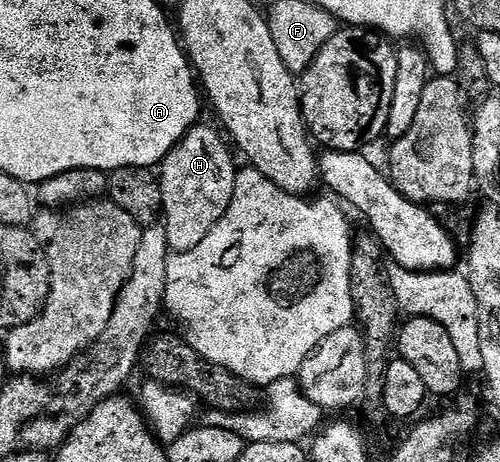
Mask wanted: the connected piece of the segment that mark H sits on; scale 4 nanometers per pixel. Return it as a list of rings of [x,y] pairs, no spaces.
[[[203,125],[192,127],[159,164],[158,178],[164,202],[162,226],[166,229],[169,252],[194,249],[194,245],[199,245],[206,238],[206,233],[222,221],[226,209],[230,209],[238,164],[228,152],[225,136],[217,131]]]

